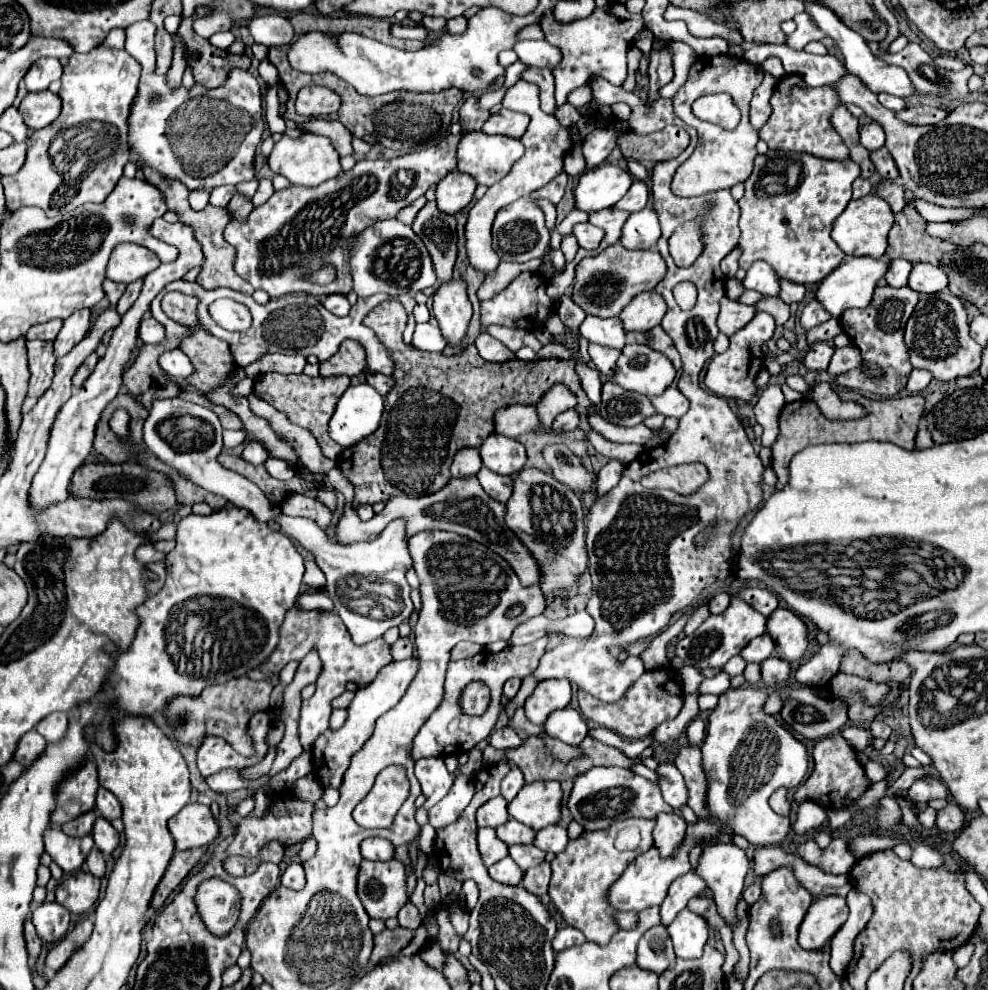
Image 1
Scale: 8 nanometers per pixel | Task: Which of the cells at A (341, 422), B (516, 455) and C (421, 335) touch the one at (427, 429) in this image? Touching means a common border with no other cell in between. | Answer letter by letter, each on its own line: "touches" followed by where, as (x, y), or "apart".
A: touches (374, 431)
B: touches (485, 440)
C: touches (423, 350)

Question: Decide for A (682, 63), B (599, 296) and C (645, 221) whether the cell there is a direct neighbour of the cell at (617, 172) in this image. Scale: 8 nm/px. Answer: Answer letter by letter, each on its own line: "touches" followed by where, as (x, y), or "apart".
A: apart
B: apart
C: apart

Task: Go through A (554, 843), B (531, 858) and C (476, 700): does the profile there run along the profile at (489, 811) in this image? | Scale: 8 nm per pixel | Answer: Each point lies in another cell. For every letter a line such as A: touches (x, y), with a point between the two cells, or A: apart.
A: apart
B: apart
C: apart

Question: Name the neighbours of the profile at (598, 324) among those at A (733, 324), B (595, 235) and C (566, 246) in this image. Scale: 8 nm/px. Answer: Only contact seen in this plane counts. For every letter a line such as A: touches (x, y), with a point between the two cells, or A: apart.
A: apart
B: apart
C: apart

